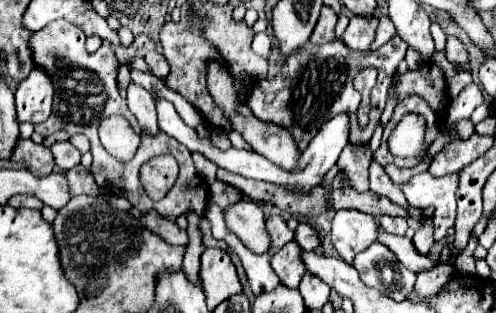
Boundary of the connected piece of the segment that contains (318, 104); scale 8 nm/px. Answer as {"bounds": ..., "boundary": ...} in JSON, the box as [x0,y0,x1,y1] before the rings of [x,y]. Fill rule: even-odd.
{"bounds":[243,37,407,150],"boundary":[[[398,37],[389,40],[383,48],[375,52],[355,52],[347,48],[339,38],[323,46],[315,46],[309,42],[303,48],[299,48],[297,54],[289,56],[289,64],[285,62],[273,80],[257,80],[251,86],[247,86],[243,92],[245,102],[255,112],[257,118],[289,128],[301,150],[307,148],[311,138],[319,132],[321,124],[331,120],[339,112],[347,112],[351,116],[349,142],[365,144],[373,136],[373,128],[380,120],[387,102],[388,88],[393,82],[399,62],[405,58],[406,51],[407,44]],[[367,66],[375,66],[379,70],[379,78],[376,89],[371,94],[373,107],[369,113],[369,123],[365,128],[361,128],[355,118],[357,106],[351,104],[351,92],[353,92],[355,74]]]}

